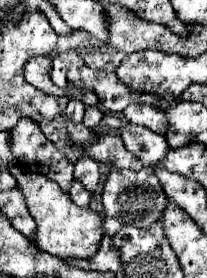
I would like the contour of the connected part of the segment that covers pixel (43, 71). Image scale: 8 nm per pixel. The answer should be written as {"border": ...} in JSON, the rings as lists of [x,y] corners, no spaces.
{"border":[[[32,58],[26,62],[26,68],[24,68],[24,76],[26,80],[34,86],[34,88],[40,88],[42,92],[48,92],[48,96],[56,96],[56,98],[78,98],[78,100],[88,100],[90,102],[84,102],[86,106],[92,106],[94,102],[98,104],[98,98],[94,94],[86,94],[86,92],[76,92],[76,94],[70,94],[68,90],[62,90],[58,88],[56,84],[52,84],[50,80],[50,58]]]}

